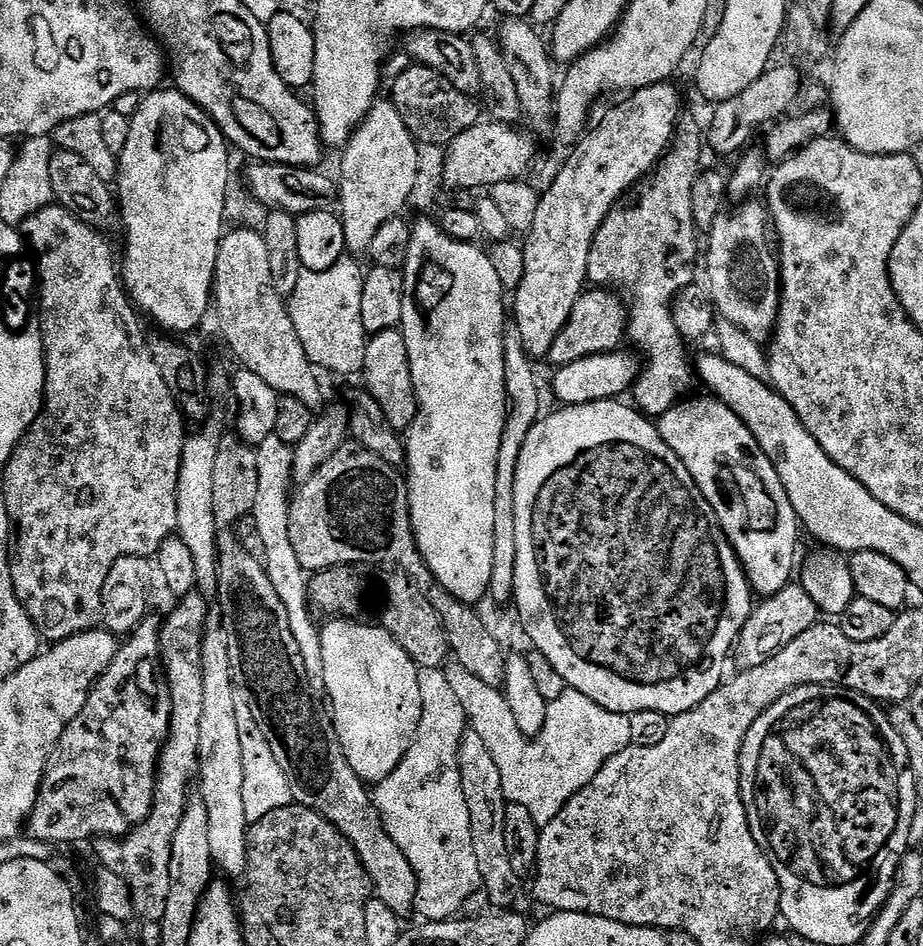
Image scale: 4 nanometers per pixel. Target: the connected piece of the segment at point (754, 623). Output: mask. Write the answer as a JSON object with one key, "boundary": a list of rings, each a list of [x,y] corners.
{"boundary":[[[789,582],[778,594],[761,599],[753,607],[752,613],[748,615],[748,621],[742,626],[734,645],[734,660],[736,656],[736,668],[743,670],[762,666],[778,650],[790,646],[798,634],[806,634],[818,622],[818,611],[814,601],[806,594],[806,590],[799,583]]]}

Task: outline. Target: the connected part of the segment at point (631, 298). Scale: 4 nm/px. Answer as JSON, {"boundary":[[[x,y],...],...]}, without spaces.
{"boundary":[[[688,110],[681,111],[670,151],[656,165],[654,171],[647,177],[646,183],[639,189],[640,197],[629,208],[620,206],[609,214],[594,234],[594,242],[590,246],[588,284],[600,290],[615,290],[626,301],[628,309],[626,336],[629,341],[632,339],[636,343],[635,351],[642,357],[642,367],[639,369],[635,384],[630,389],[630,396],[636,399],[635,407],[649,418],[659,418],[662,414],[666,414],[666,410],[681,403],[691,393],[688,391],[692,388],[692,380],[694,384],[694,368],[690,360],[688,364],[688,352],[684,349],[687,348],[686,341],[680,337],[678,328],[674,326],[672,300],[683,288],[693,287],[692,275],[695,274],[696,268],[698,272],[698,252],[696,256],[698,229],[690,206],[690,194],[694,191],[694,178],[701,167],[699,166],[700,144],[702,148],[702,128],[696,125],[695,118],[688,113]]]}

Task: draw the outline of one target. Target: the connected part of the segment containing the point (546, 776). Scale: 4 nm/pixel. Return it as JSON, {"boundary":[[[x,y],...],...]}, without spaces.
{"boundary":[[[459,666],[447,669],[446,675],[450,682],[450,690],[458,694],[458,702],[462,702],[462,710],[468,715],[470,728],[485,742],[491,758],[494,758],[494,766],[498,766],[500,788],[504,791],[505,801],[509,805],[517,804],[518,807],[525,808],[536,826],[549,824],[560,813],[562,806],[566,806],[566,802],[570,802],[570,798],[574,798],[574,794],[578,794],[578,790],[586,787],[594,778],[594,774],[602,770],[607,760],[614,758],[614,754],[632,744],[630,715],[606,710],[598,706],[598,702],[586,698],[586,694],[573,688],[565,687],[557,701],[548,702],[546,720],[540,727],[539,734],[529,738],[518,730],[514,714],[510,714],[508,703],[504,701],[504,693],[499,687],[474,678],[474,674]]]}

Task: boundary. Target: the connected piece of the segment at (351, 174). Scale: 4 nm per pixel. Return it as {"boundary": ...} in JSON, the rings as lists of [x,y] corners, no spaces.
{"boundary":[[[380,98],[368,111],[368,117],[356,127],[356,133],[350,137],[342,149],[344,157],[340,160],[340,180],[338,176],[338,215],[342,222],[344,247],[349,253],[367,253],[374,236],[386,222],[399,217],[407,206],[412,191],[416,188],[416,179],[420,176],[420,152],[416,140],[406,130],[406,122],[398,114],[391,99]]]}

